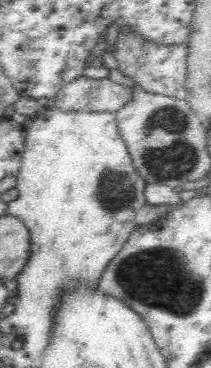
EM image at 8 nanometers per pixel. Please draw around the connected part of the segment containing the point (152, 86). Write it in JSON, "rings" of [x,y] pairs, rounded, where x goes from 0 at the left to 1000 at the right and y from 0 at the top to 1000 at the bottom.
{"rings":[[[564,92],[545,160],[564,168],[578,201],[668,226],[678,245],[777,258],[853,258],[867,245],[891,196],[896,117],[886,111],[844,122],[791,125],[773,133],[730,114],[678,114],[640,106],[649,95]]]}

